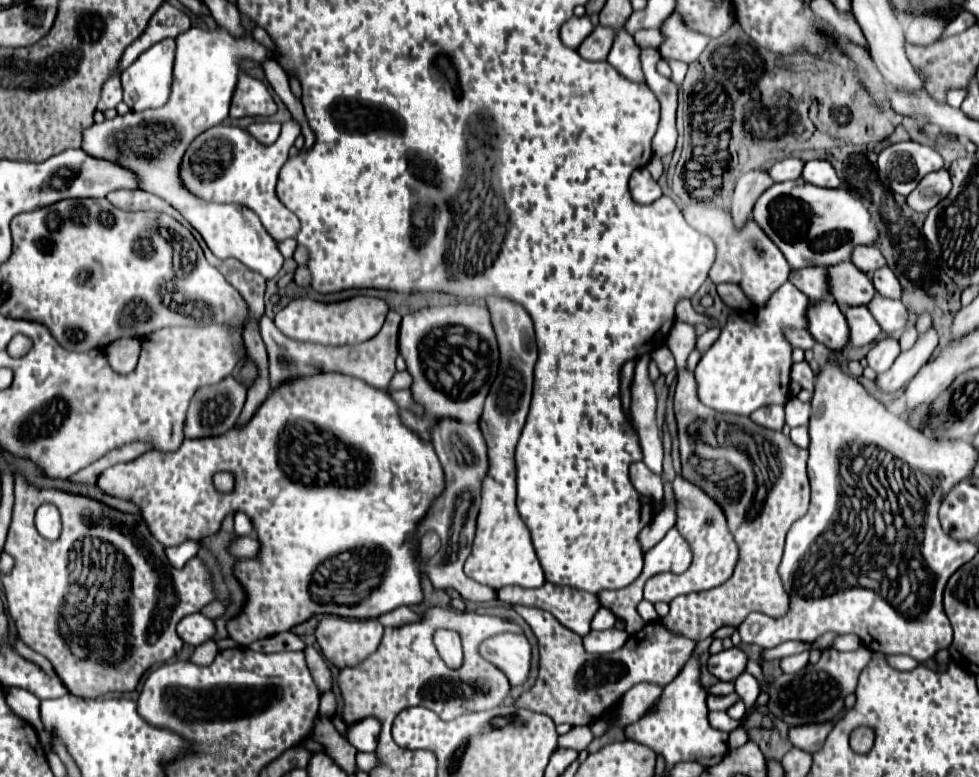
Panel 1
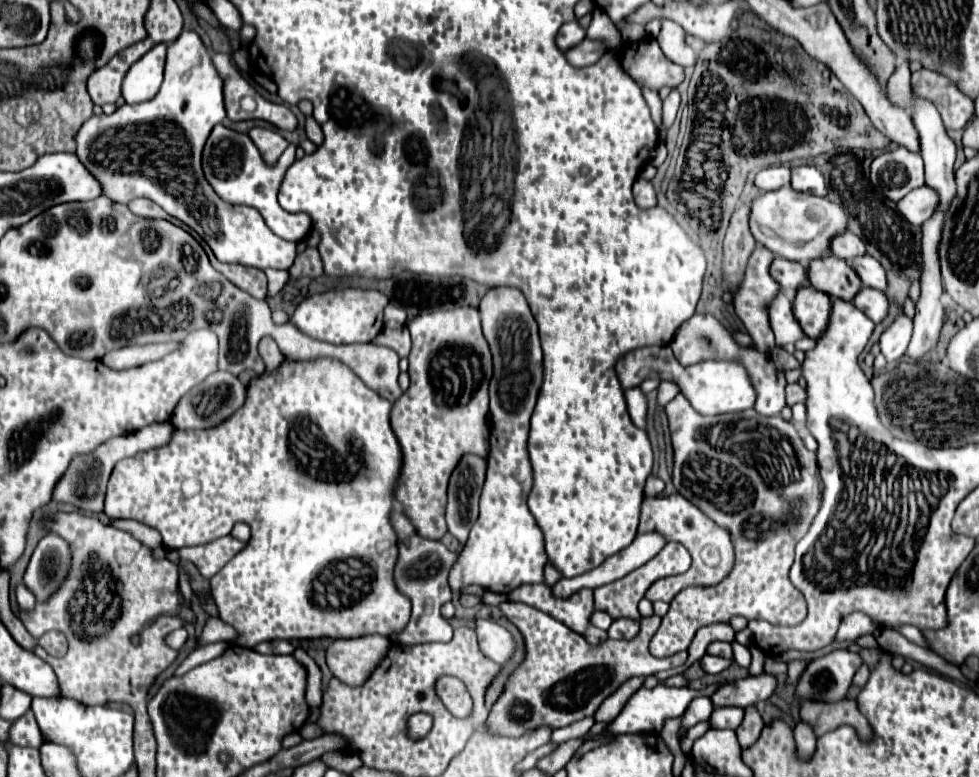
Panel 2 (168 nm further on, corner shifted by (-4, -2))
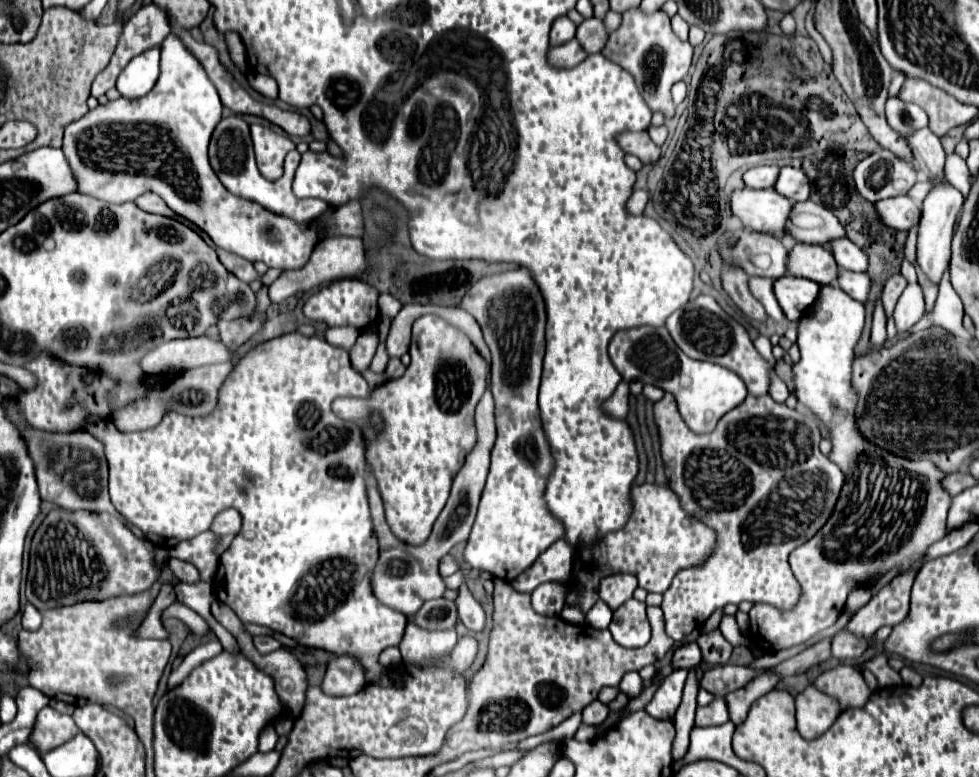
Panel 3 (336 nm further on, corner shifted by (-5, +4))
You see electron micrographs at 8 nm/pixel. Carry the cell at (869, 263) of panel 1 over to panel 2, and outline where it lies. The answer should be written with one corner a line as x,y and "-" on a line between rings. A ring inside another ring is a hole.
842,232
842,234
836,234
832,240
830,240
830,252
846,262
852,262
854,256
862,256
866,254
866,248
864,248
864,242
852,234
852,232

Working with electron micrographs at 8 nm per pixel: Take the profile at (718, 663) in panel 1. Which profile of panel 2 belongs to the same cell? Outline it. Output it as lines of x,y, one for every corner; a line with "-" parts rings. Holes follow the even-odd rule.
704,654
702,660
700,660
700,664
702,664
702,670
704,670
704,672
708,672
708,674
718,674
718,672
722,672
722,670
726,670
726,668
730,666
730,660
724,660
724,658
720,658
720,656

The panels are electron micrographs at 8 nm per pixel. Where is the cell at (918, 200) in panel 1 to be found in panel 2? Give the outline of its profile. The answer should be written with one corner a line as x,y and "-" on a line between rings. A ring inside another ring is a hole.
922,186
906,194
896,206
906,222
914,226
922,226
926,218
930,218
930,214
934,212
936,202
938,202
938,196
934,194
934,190
930,190
928,186

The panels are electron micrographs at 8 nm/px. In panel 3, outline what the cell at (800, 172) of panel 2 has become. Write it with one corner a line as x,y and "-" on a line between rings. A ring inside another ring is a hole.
785,166
779,172
775,190
793,202
805,202
809,200
809,194
811,194
811,182
807,180
807,174
803,170

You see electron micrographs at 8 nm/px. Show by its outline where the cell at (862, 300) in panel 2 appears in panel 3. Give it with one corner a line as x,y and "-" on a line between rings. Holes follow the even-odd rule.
841,270
839,286
851,298
855,298
855,300
865,304
867,298
869,298
869,290
871,290
871,278
867,274
857,274
857,272
849,272
849,270

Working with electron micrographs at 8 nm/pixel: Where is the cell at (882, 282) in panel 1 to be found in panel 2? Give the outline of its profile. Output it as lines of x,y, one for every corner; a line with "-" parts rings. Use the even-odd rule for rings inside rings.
868,254
856,256
852,260
852,268
858,274
858,278
862,280
862,286
886,290
886,272
882,270
882,264
878,260
874,260
872,256
868,256

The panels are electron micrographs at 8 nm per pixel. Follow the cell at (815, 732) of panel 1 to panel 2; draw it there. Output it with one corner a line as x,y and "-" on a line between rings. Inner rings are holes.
844,698
840,702
818,702
818,700
806,700
800,708
800,718
804,722
810,722
816,728
816,736
822,736
830,730
836,730
842,724
850,724
858,730
860,738
868,740
872,738
872,730
864,714
858,710
856,700

